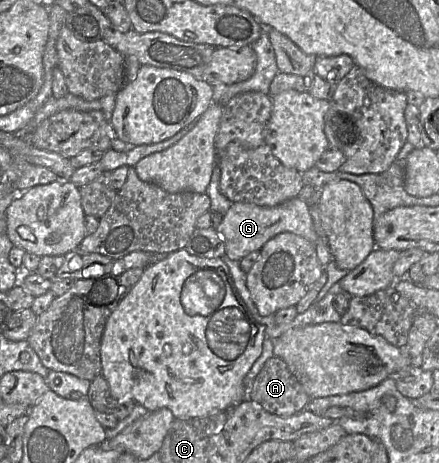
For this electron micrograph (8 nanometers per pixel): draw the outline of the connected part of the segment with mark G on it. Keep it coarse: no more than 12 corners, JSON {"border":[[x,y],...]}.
{"border":[[299,196],[233,203],[216,230],[240,261],[279,233],[319,239]]}

